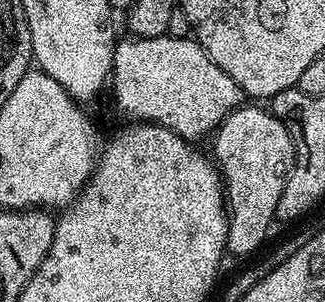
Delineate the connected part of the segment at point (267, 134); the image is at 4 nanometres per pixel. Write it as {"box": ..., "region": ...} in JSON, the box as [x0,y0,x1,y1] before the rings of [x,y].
{"box":[210,105,294,255],"region":[[[241,105],[236,108],[236,110],[231,111],[221,121],[220,126],[216,128],[214,134],[211,136],[210,142],[212,142],[212,151],[210,150],[211,158],[214,160],[219,172],[220,178],[224,184],[224,198],[226,200],[226,206],[228,208],[228,245],[227,250],[232,251],[236,255],[252,255],[260,246],[264,243],[264,238],[268,235],[268,230],[271,229],[272,223],[276,219],[276,210],[278,209],[278,201],[282,197],[284,192],[284,183],[288,179],[288,173],[292,170],[292,165],[294,162],[294,152],[292,150],[292,138],[290,133],[284,128],[284,122],[281,119],[277,119],[275,115],[272,114],[271,110],[262,108],[260,105],[252,105],[256,107],[247,107],[247,105]]]}

